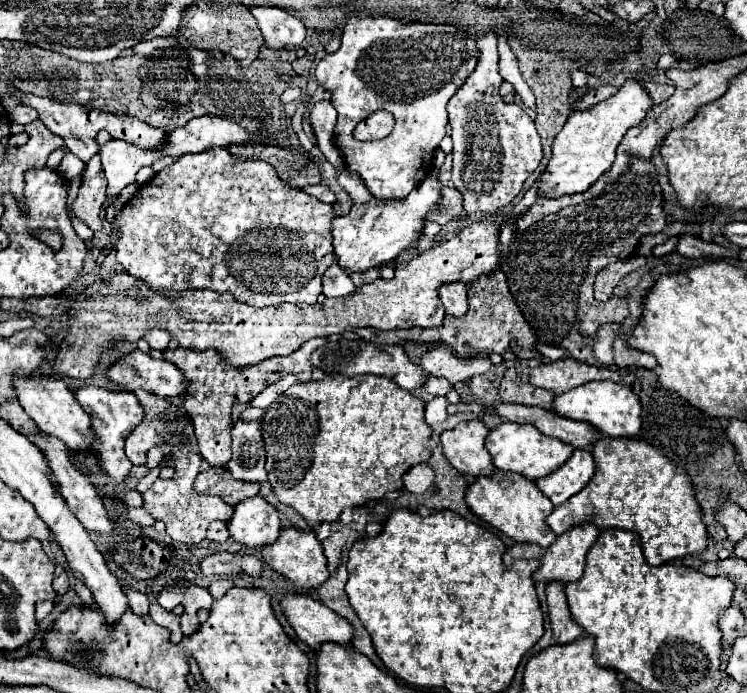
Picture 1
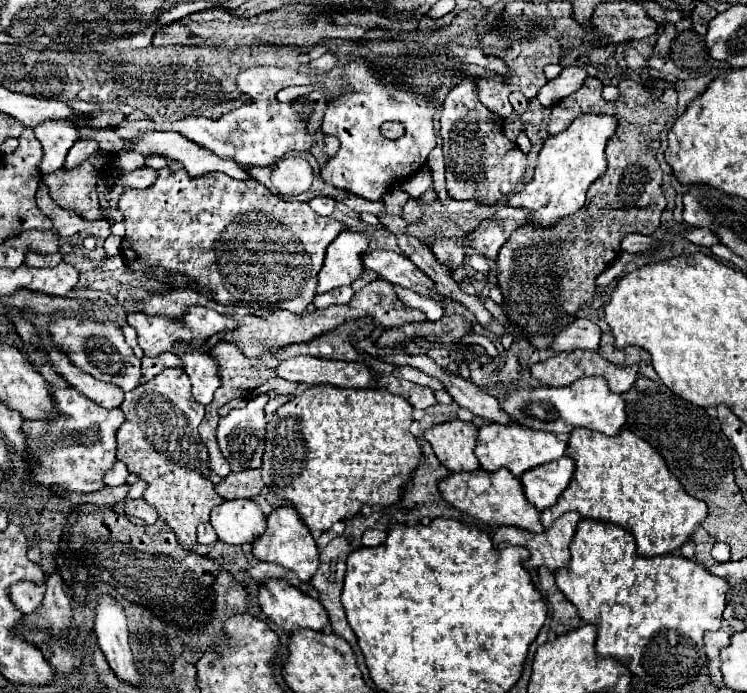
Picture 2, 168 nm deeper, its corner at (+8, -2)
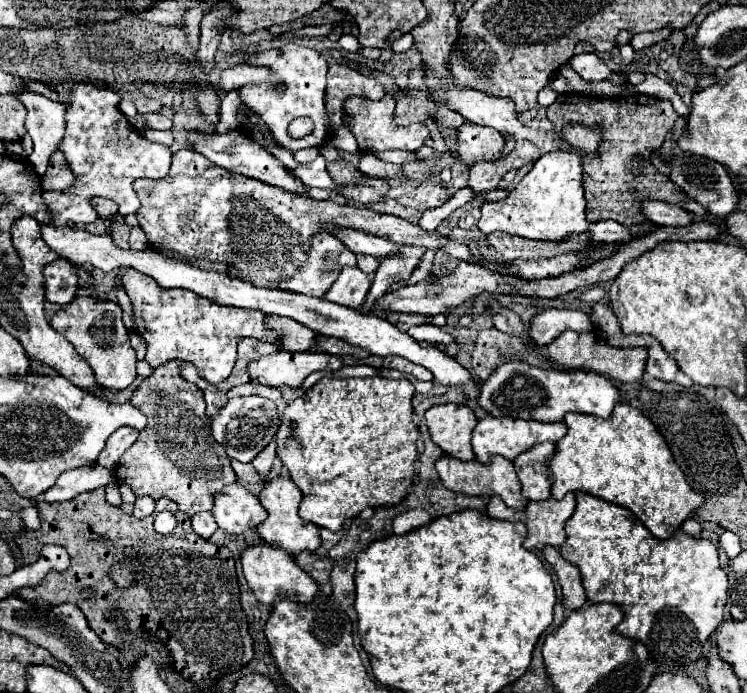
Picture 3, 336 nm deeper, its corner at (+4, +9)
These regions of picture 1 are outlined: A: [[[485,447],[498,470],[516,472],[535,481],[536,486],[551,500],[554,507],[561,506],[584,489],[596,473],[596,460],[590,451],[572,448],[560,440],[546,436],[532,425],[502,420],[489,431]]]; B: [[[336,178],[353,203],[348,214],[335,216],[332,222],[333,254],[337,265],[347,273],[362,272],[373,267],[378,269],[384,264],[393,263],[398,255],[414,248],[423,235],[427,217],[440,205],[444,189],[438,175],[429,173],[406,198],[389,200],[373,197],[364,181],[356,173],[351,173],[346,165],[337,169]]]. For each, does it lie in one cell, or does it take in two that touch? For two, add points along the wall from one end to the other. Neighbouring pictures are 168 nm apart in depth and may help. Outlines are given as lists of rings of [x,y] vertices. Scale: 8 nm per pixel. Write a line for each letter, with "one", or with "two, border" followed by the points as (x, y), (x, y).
A: two, border (575, 448), (562, 465), (534, 480)
B: one

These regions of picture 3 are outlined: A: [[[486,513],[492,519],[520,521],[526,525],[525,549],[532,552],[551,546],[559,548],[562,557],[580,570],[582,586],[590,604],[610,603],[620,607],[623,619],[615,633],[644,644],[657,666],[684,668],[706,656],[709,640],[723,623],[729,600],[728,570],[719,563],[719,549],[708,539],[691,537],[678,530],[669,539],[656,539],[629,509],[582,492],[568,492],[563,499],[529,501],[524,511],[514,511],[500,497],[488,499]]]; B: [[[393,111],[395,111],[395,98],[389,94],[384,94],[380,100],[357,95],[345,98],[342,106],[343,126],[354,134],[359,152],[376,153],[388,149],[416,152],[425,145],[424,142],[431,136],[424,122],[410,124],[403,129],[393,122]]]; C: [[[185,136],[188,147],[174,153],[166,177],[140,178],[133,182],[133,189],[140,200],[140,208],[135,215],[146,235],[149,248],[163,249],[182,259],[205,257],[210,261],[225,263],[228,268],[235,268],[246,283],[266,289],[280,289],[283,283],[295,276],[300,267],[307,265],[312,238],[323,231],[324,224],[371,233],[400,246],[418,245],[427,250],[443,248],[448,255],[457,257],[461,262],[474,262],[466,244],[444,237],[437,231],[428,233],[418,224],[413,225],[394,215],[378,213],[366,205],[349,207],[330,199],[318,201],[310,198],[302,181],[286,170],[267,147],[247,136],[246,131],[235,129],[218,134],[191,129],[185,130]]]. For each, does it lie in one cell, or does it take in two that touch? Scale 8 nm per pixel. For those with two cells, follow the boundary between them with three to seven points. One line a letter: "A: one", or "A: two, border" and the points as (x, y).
A: two, border (575, 492), (576, 503), (571, 516), (564, 526), (566, 540), (558, 547)
B: one
C: two, border (188, 147), (228, 171), (256, 178), (291, 192), (305, 194)

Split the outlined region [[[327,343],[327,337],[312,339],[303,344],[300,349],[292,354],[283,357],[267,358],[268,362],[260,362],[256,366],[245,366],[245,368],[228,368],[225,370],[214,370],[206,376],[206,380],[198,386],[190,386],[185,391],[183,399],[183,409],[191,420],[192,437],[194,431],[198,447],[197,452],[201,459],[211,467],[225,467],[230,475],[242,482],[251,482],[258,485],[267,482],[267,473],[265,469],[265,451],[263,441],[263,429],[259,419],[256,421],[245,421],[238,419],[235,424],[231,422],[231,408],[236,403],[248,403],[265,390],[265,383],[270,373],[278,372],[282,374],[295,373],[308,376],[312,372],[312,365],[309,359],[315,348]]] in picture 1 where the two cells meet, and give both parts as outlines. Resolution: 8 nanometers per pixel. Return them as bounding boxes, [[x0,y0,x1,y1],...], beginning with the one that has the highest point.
[[183,337,327,467],[225,419,267,482]]

